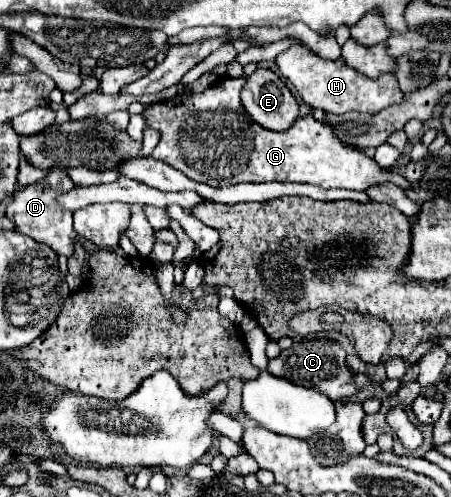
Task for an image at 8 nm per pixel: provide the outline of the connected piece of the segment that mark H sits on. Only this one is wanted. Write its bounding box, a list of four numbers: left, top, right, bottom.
[276,45,404,115]

